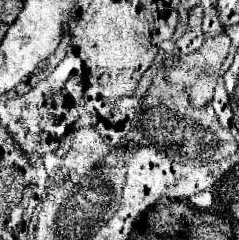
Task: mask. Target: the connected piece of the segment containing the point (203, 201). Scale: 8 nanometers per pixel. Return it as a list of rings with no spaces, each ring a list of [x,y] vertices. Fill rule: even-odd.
[[[200,192],[200,194],[194,194],[194,196],[190,196],[188,198],[190,200],[190,204],[194,204],[196,208],[200,208],[200,210],[206,210],[206,208],[210,208],[212,206],[212,192]]]

